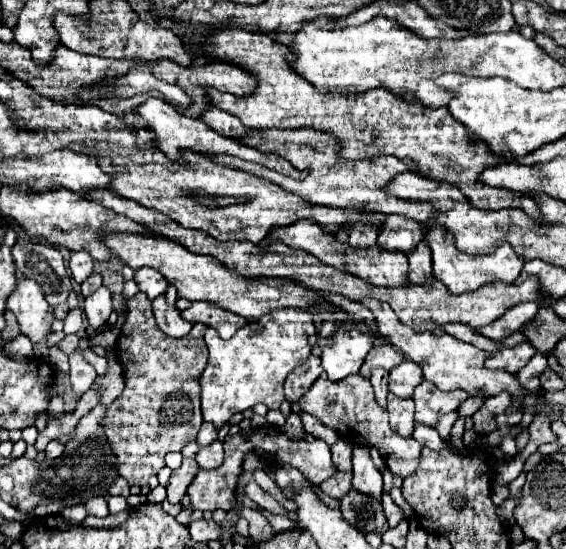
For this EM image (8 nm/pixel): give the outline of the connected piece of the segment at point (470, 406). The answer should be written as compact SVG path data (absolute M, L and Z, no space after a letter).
M471 396L471 398L467 398L467 400L457 408L457 414L459 414L459 416L473 416L483 402L485 402L483 396Z

